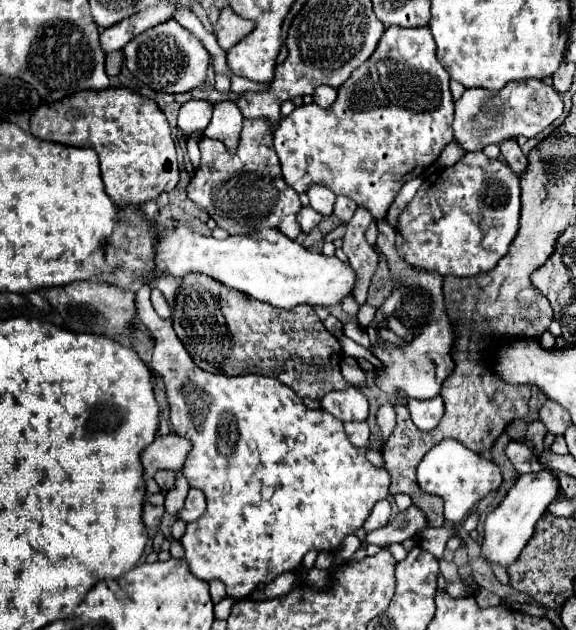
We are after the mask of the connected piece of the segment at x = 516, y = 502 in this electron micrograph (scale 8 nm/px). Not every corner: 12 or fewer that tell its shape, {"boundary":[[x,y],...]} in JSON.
{"boundary":[[552,473],[520,475],[484,523],[482,559],[508,569],[556,499]]}

